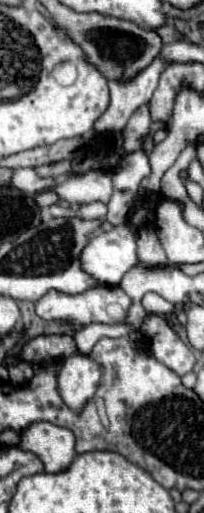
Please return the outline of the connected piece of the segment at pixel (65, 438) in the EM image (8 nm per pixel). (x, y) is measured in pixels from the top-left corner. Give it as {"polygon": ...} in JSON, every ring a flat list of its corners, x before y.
{"polygon":[[34,422,28,426,20,434,18,446,26,452,34,452,42,460,46,472,66,470,76,456,74,434,50,422]]}

